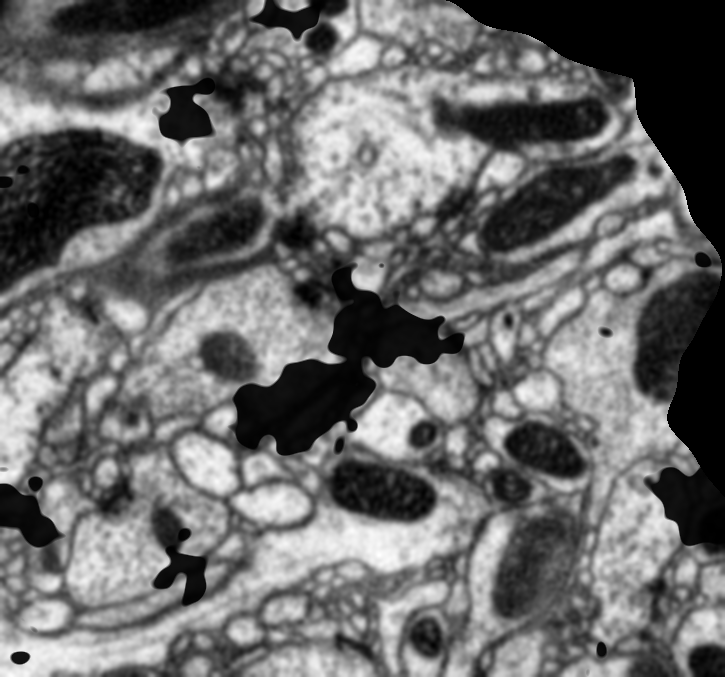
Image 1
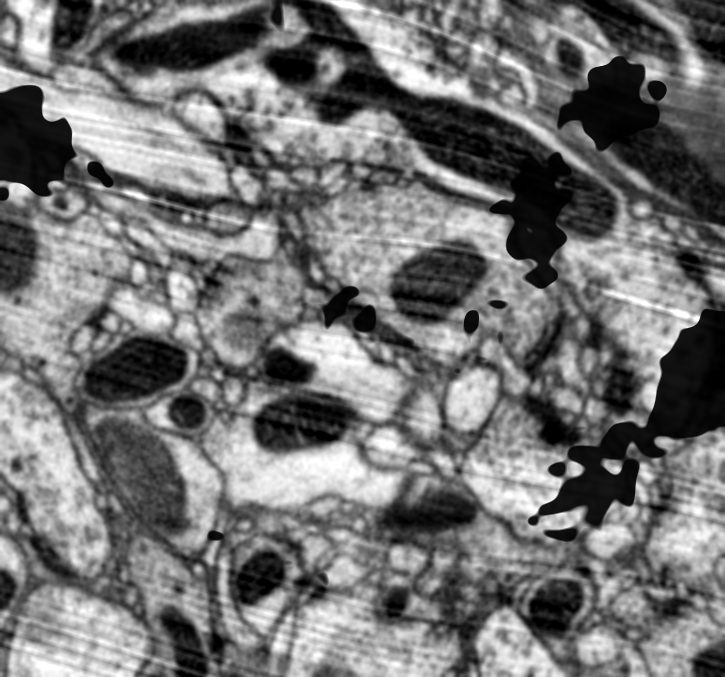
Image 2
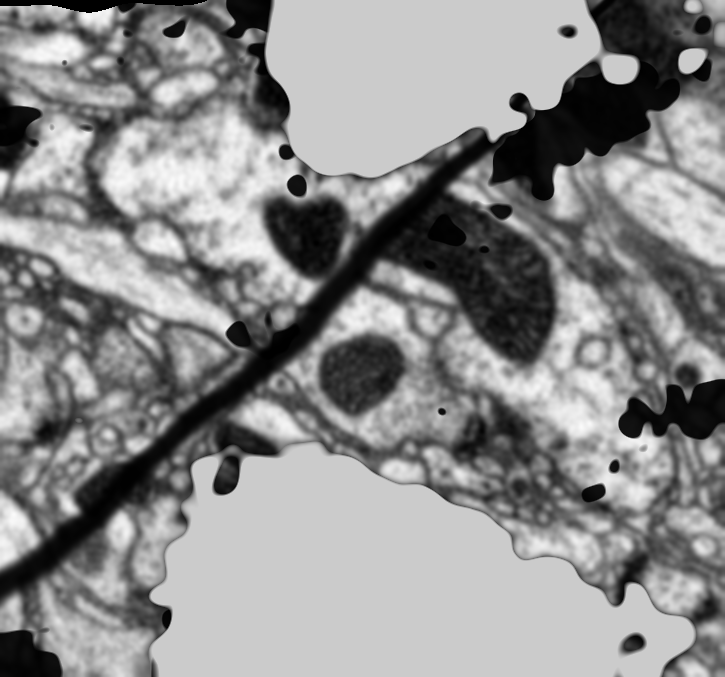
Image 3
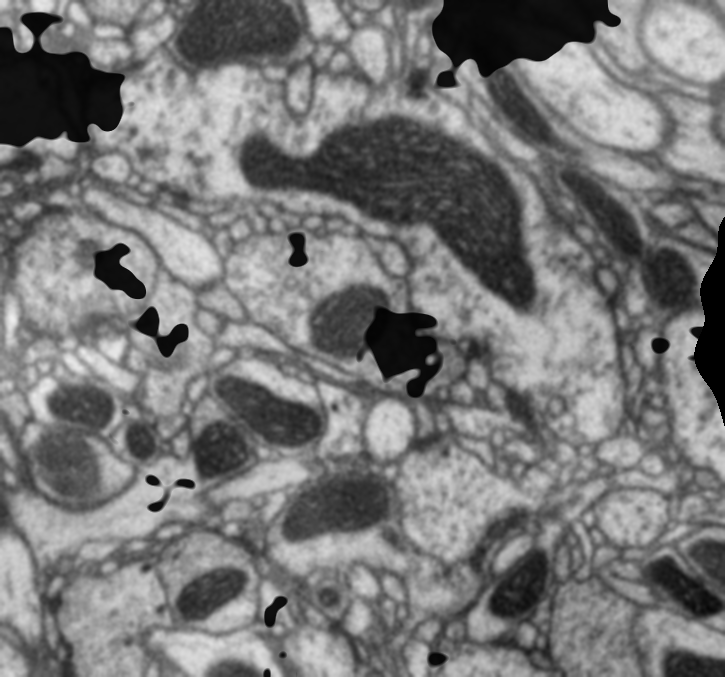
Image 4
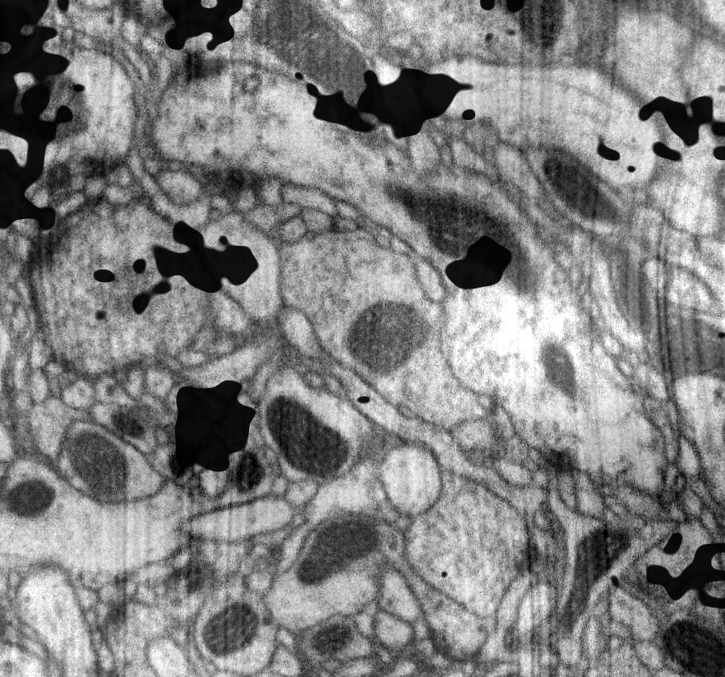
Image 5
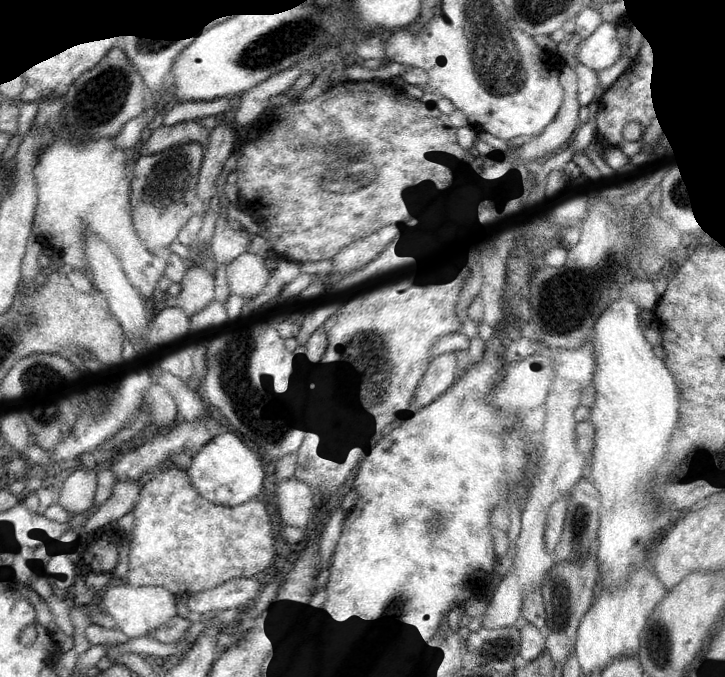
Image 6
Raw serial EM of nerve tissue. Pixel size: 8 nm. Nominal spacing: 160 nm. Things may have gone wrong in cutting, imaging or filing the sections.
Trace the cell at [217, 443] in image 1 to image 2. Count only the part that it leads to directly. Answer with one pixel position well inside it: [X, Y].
[467, 402]

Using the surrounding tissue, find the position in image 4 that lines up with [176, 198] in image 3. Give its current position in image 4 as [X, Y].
[128, 120]

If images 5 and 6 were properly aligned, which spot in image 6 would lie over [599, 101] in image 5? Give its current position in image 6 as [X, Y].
[654, 536]

